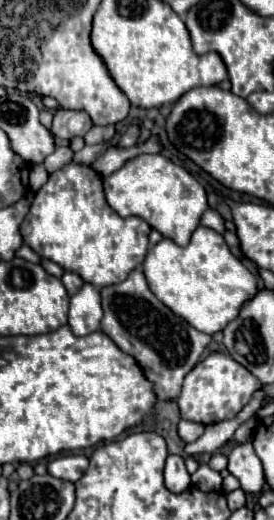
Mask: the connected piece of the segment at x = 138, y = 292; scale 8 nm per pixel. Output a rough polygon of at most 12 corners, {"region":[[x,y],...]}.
{"region":[[103,287],[101,331],[177,397],[211,337],[149,291]]}

